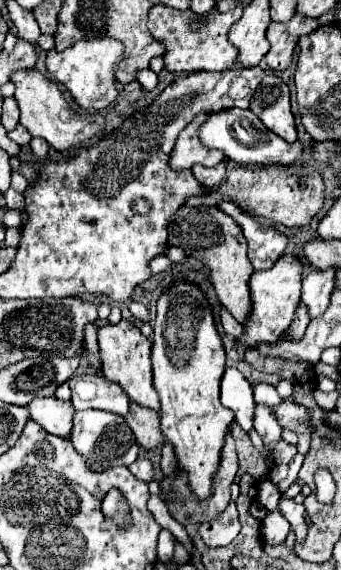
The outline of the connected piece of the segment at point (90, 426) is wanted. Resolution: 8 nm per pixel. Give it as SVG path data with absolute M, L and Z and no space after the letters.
M76 411L74 415L74 433L72 433L72 443L76 451L88 461L88 465L94 471L104 471L108 465L130 465L138 457L138 443L132 435L132 429L128 429L124 417L108 411Z

